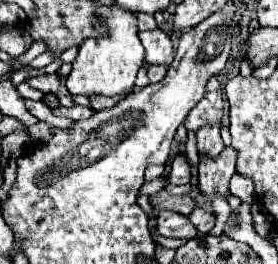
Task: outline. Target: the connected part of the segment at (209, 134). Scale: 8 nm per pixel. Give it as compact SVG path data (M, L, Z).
M221 122L201 126L201 128L197 130L197 148L199 148L201 152L211 154L211 156L221 154L221 150L223 150L223 140L221 140L219 130L221 130Z

